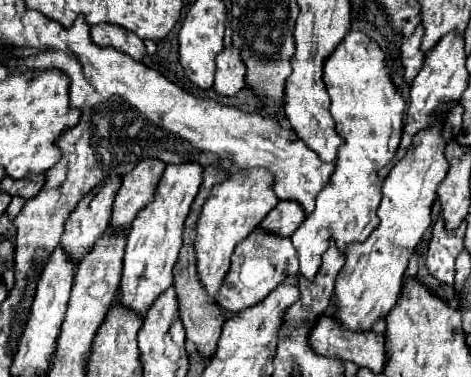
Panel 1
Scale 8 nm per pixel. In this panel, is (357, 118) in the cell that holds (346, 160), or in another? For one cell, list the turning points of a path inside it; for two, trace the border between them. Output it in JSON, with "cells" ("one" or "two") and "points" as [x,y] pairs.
{"cells":"one","points":[[347,151]]}

